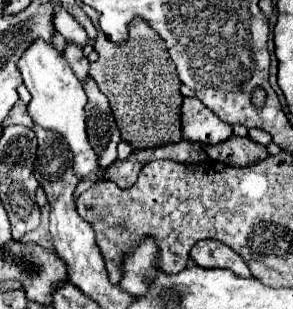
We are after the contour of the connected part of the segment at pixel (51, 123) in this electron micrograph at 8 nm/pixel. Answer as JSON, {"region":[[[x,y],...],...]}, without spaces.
{"region":[[[36,41],[32,47],[22,55],[20,59],[20,73],[24,77],[24,85],[32,95],[32,101],[28,103],[28,113],[34,119],[36,125],[48,131],[56,131],[70,147],[74,155],[74,171],[80,179],[90,177],[98,171],[98,157],[92,149],[92,143],[88,139],[88,127],[86,127],[86,93],[74,71],[68,67],[66,59],[48,43]]]}

